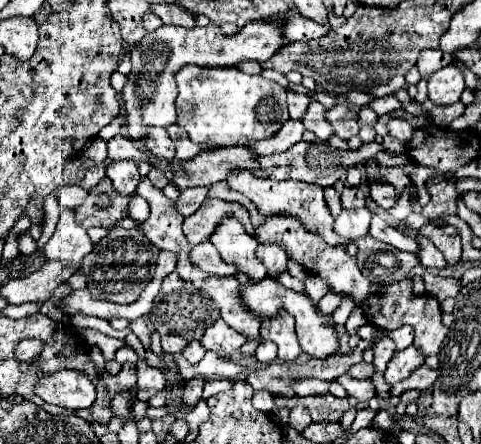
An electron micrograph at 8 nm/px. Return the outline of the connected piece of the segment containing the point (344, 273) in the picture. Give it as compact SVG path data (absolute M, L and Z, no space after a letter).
M270 214L264 218L264 222L260 226L256 226L256 240L260 244L280 244L286 248L288 256L298 262L300 266L306 268L308 274L316 274L318 278L322 278L332 292L344 294L344 296L352 296L354 302L364 310L366 318L370 324L374 324L380 330L396 330L402 324L410 324L416 332L414 338L414 346L418 348L420 354L428 356L436 356L440 352L442 340L446 338L448 328L442 324L442 310L440 310L440 302L430 296L430 294L414 294L412 288L408 288L406 292L400 294L392 294L388 288L376 290L376 284L371 283L368 278L360 274L358 266L356 266L356 258L348 256L344 246L330 246L322 240L322 236L318 236L316 232L308 230L302 220L298 220L296 216L282 216L282 214Z

